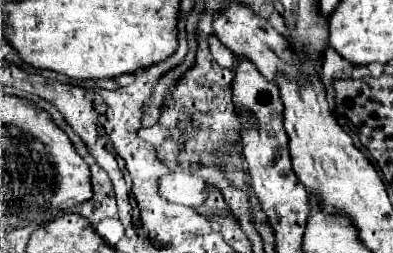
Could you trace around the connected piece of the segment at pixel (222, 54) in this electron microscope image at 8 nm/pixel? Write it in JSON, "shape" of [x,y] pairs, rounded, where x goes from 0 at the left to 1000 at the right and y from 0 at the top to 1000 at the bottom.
{"shape":[[[534,138],[534,146],[529,146],[529,178],[534,178],[539,233],[545,233],[560,265],[595,265],[595,209],[590,209],[575,178],[555,170],[550,138]]]}

